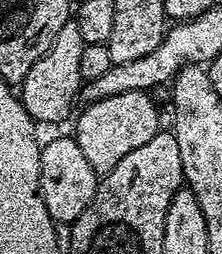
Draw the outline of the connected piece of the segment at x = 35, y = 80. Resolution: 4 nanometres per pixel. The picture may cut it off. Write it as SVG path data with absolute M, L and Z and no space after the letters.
M68 19L66 26L58 32L58 38L54 38L54 46L30 66L30 74L18 85L18 95L20 103L24 109L32 115L33 121L37 125L56 124L59 120L64 120L68 115L71 117L72 103L76 96L82 92L82 50L85 43L82 33L78 30L75 19Z

